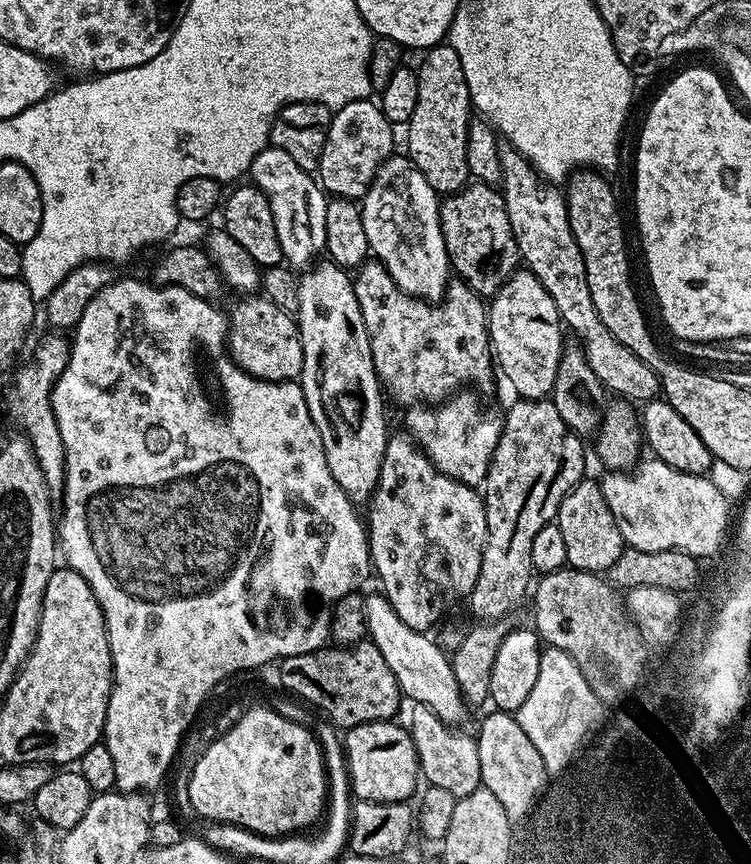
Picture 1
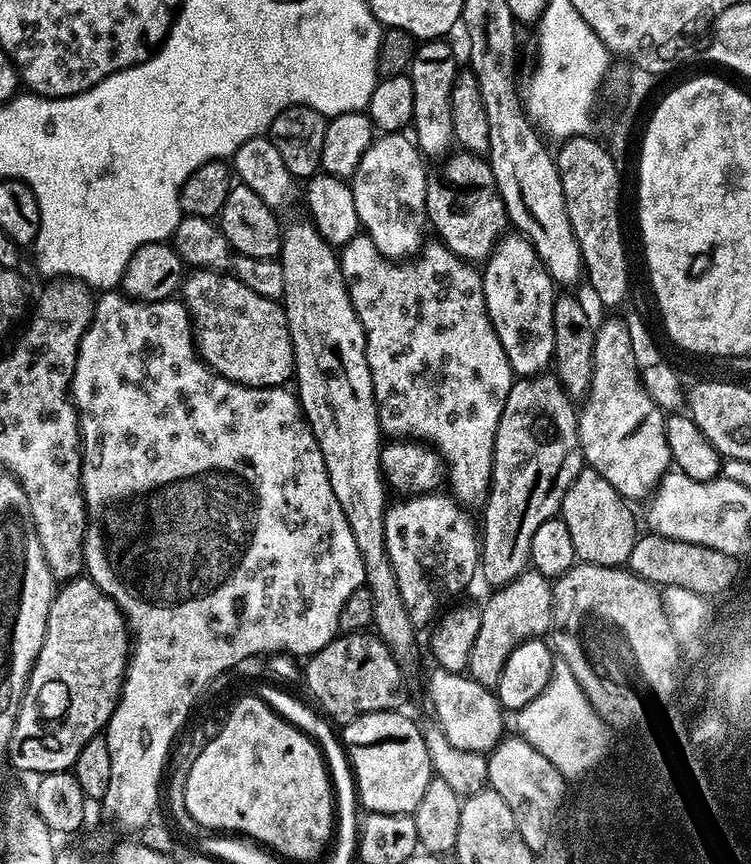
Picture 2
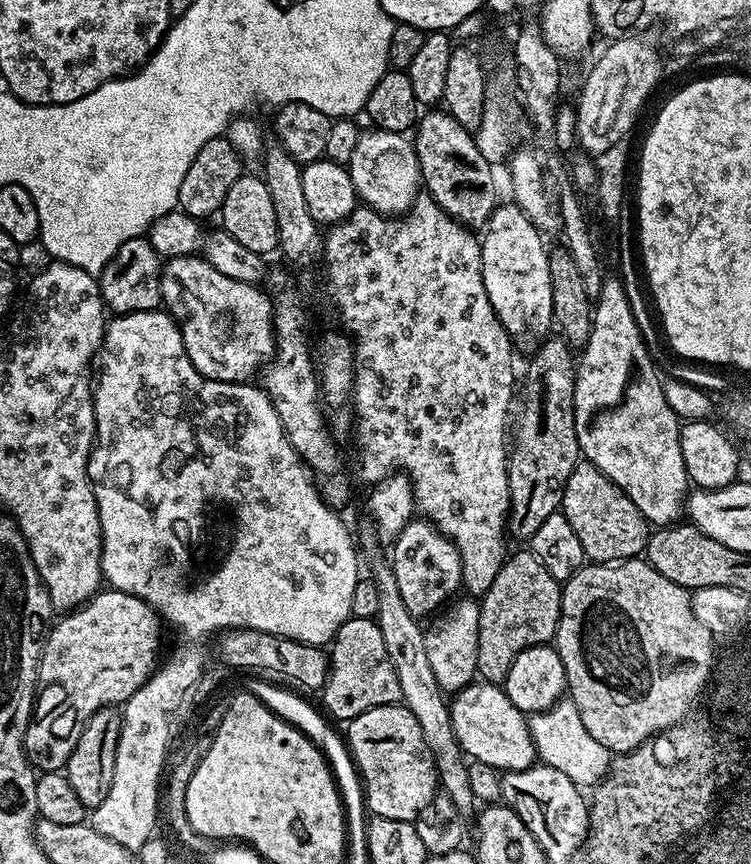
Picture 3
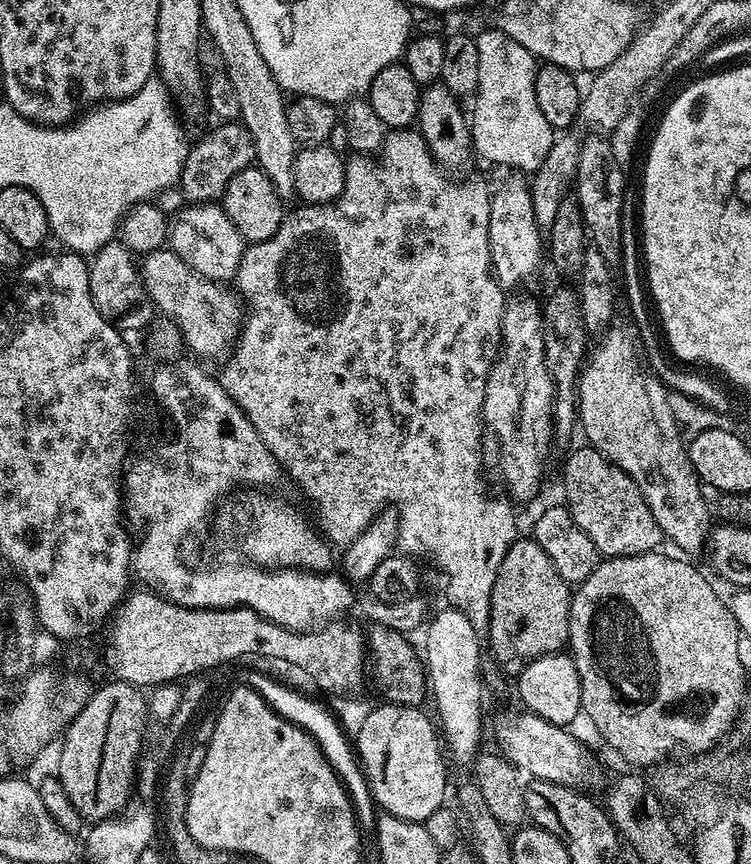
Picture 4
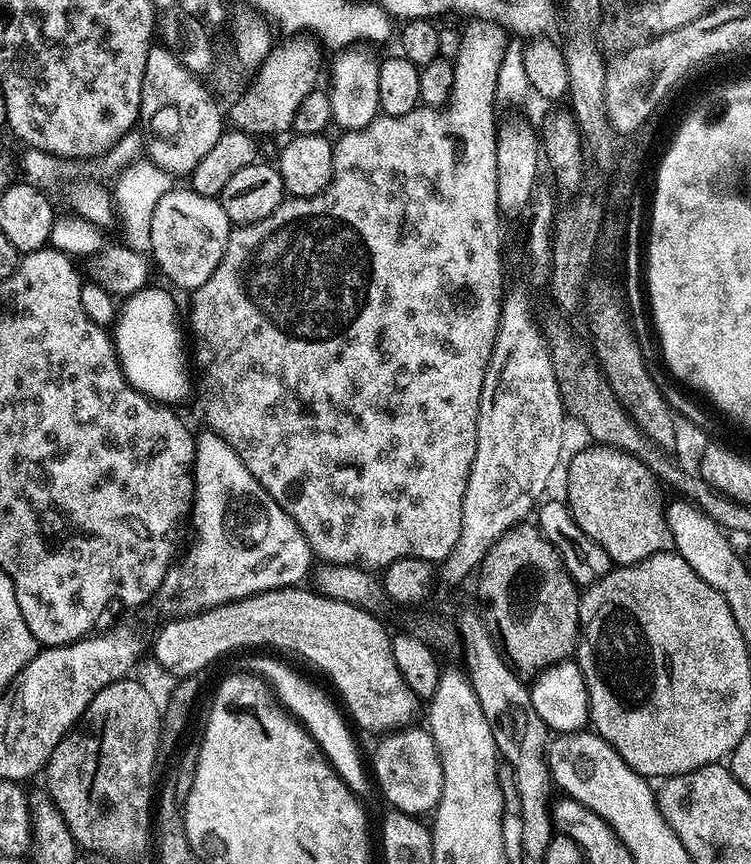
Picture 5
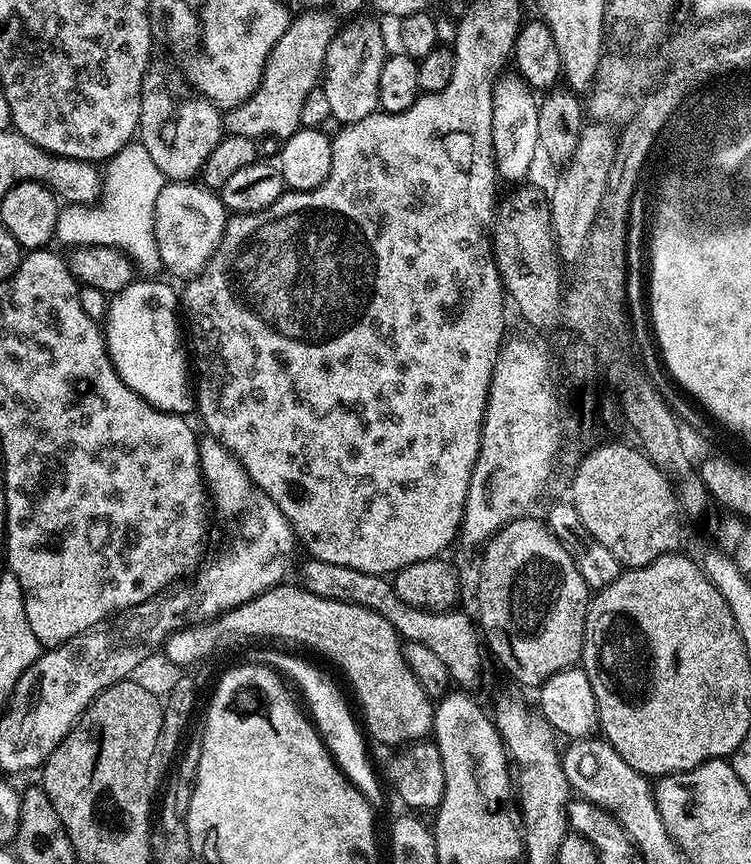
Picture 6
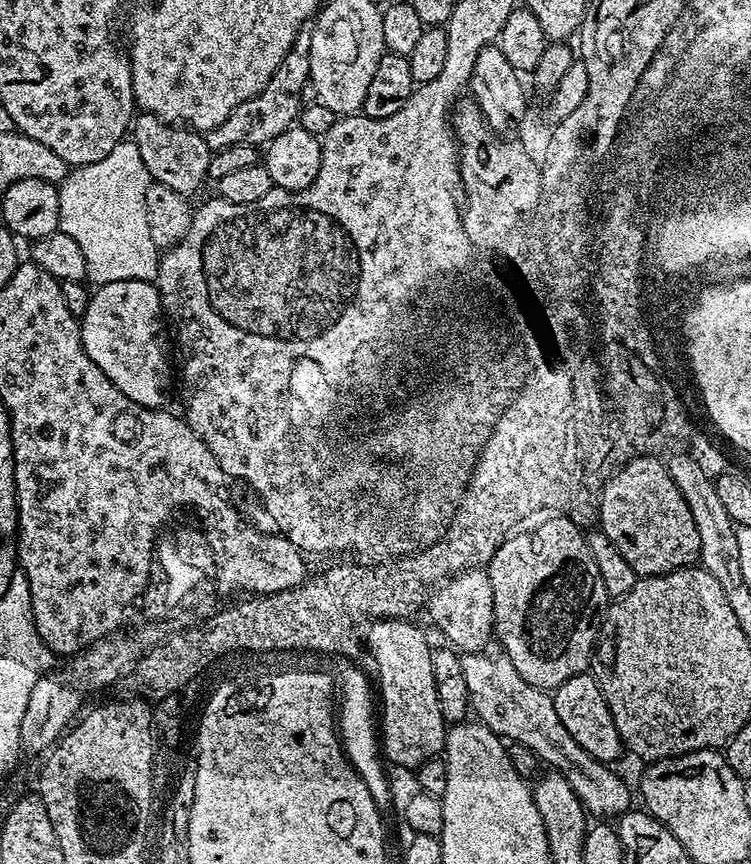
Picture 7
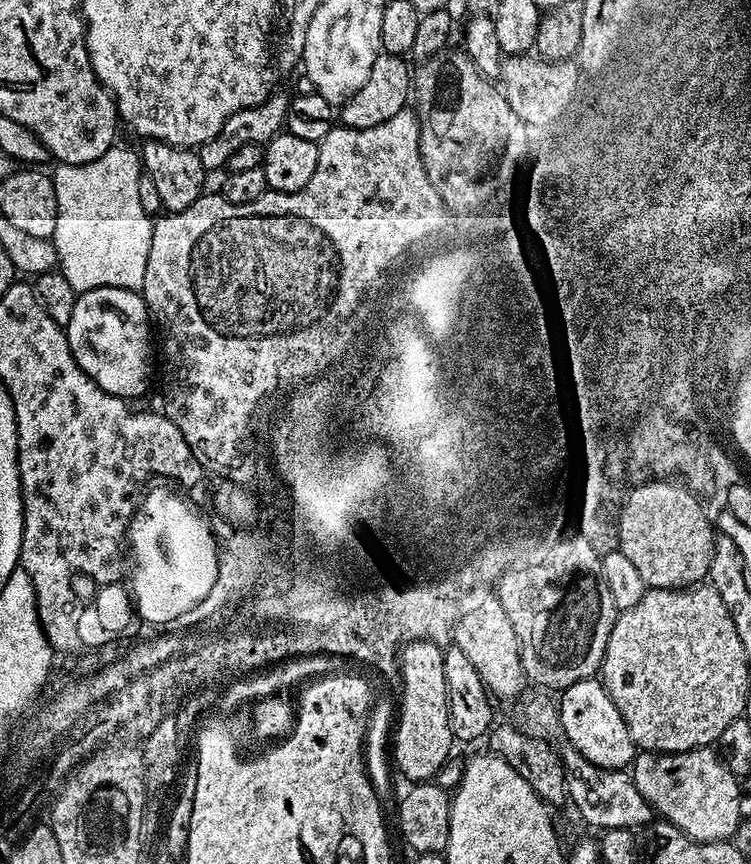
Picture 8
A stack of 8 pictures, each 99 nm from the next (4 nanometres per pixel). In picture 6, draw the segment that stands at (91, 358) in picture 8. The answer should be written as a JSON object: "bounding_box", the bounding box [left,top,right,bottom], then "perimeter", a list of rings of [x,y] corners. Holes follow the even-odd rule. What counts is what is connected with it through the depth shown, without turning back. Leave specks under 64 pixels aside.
{"bounding_box":[102,278,194,414],"perimeter":[[[160,278],[140,279],[107,301],[102,331],[108,357],[122,382],[126,382],[126,386],[130,386],[130,390],[150,406],[163,412],[188,414],[188,411],[193,411],[194,396],[190,391],[189,377],[188,380],[184,377],[186,348],[180,345],[182,324],[178,319],[177,289],[175,292],[170,285],[156,280]]]}

